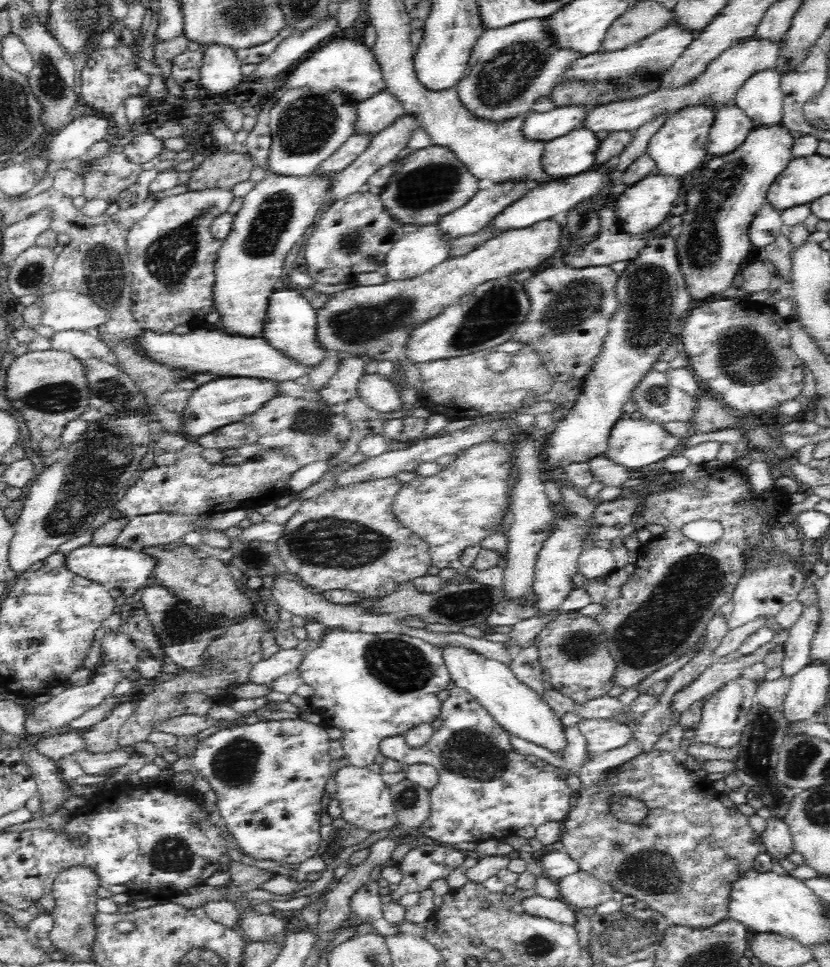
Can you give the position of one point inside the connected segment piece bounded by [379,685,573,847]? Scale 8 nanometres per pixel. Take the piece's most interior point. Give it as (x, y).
(486, 791)

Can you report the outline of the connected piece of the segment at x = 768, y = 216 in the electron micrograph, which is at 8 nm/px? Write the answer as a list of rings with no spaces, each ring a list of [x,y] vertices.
[[[765,202],[752,219],[748,234],[757,254],[780,236],[780,227],[783,224],[780,215],[780,212]]]

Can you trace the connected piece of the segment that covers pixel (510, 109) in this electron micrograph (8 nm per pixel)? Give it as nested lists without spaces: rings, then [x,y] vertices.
[[[531,18],[498,30],[486,29],[474,43],[464,77],[455,87],[460,102],[475,120],[487,124],[502,124],[506,120],[514,120],[532,111],[534,102],[541,96],[549,95],[556,82],[562,79],[566,68],[570,66],[569,62],[580,56],[581,54],[562,50],[553,44],[551,36],[547,33],[545,18]]]

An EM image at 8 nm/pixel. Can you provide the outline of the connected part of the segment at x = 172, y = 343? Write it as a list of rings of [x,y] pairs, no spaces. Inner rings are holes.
[[[195,325],[188,334],[156,334],[145,332],[142,342],[146,355],[155,362],[185,369],[191,373],[208,372],[217,377],[257,378],[276,383],[300,378],[309,372],[274,351],[264,338],[245,338],[225,334],[222,330],[210,330]]]

